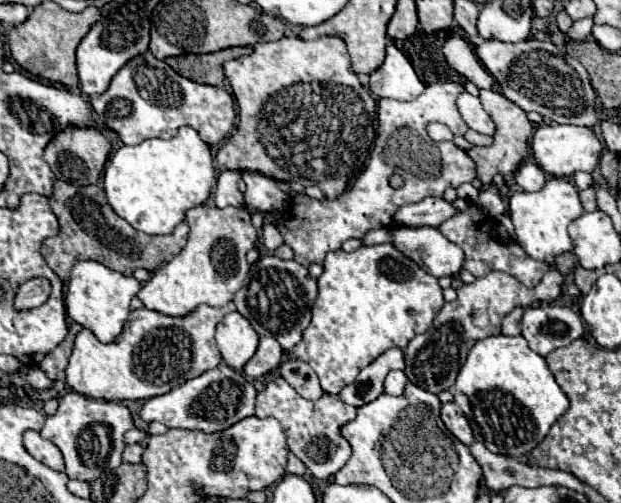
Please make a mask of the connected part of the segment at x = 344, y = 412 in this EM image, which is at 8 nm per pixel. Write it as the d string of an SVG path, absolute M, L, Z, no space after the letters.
M276 377L266 385L256 399L258 417L276 417L282 423L282 429L288 439L290 451L308 467L316 479L328 479L340 471L352 455L350 443L340 435L340 427L356 419L356 407L344 403L338 395L324 393L320 399L310 401L300 397L282 377Z

